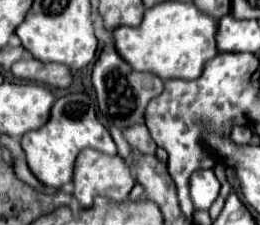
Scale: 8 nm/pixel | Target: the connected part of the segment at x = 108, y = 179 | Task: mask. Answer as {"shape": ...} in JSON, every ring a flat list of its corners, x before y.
{"shape":[[84,149,84,151,80,151,80,155,74,161,72,183,74,183,72,195,78,199,78,203,82,207,90,207,92,199,96,195,104,195,114,201,126,201,130,189,134,187,134,177,130,173,130,167,124,163,124,159,120,155,106,155,96,149]]}

